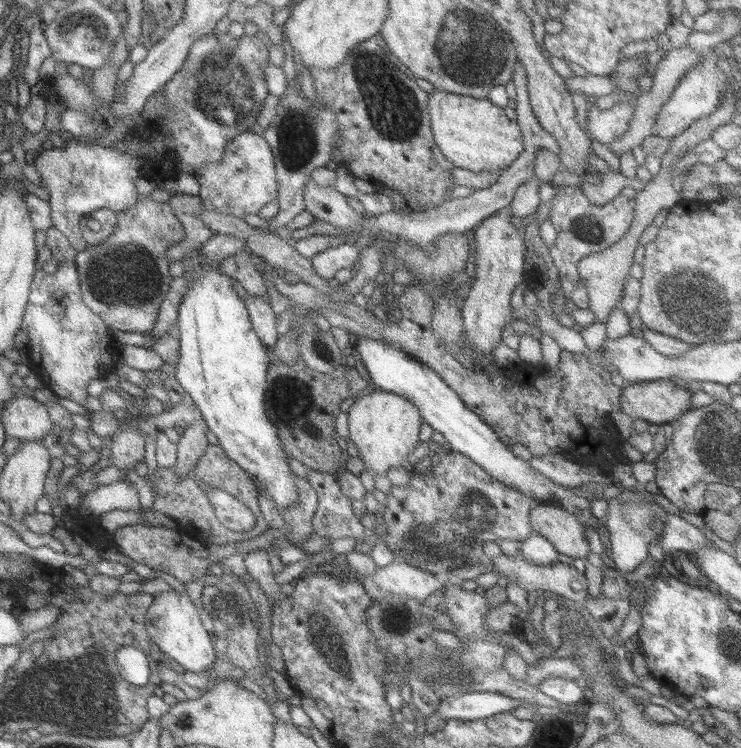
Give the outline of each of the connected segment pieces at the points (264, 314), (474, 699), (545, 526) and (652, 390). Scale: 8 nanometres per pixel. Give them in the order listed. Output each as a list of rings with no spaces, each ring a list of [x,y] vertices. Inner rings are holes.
[[[243,296],[243,304],[248,315],[248,322],[259,342],[266,348],[271,348],[276,342],[275,315],[269,303],[261,297]]]
[[[466,692],[461,697],[439,700],[433,714],[445,722],[480,720],[515,710],[517,701],[491,692]]]
[[[554,502],[533,504],[528,521],[531,530],[548,540],[559,554],[584,560],[589,554],[583,535],[584,525],[574,514],[569,514]]]
[[[670,380],[628,383],[622,387],[619,395],[620,411],[633,420],[639,418],[649,424],[660,426],[679,418],[691,408],[689,404],[690,393],[686,385]]]

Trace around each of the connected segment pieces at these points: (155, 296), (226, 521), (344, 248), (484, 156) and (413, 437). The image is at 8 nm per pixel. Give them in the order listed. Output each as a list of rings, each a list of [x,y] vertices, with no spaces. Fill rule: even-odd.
[[[139,195],[127,210],[117,212],[116,218],[117,226],[107,240],[88,245],[73,258],[80,297],[109,330],[147,334],[172,281],[164,257],[166,249],[179,243],[184,231],[167,203],[153,202],[144,195]]]
[[[207,490],[207,496],[216,519],[225,528],[239,532],[253,528],[255,515],[236,498],[224,490]]]
[[[341,244],[315,254],[309,259],[309,264],[315,276],[330,279],[338,270],[353,268],[357,259],[358,247],[353,244]]]
[[[439,89],[428,93],[426,109],[430,118],[432,141],[440,153],[457,168],[475,172],[505,170],[522,151],[522,136],[515,121],[510,120],[503,109],[485,99],[471,98],[462,94],[451,94]]]
[[[379,390],[365,391],[347,409],[346,415],[348,422],[348,438],[346,441],[349,440],[351,444],[355,444],[357,452],[359,452],[358,456],[363,461],[364,471],[366,468],[366,472],[372,476],[383,475],[389,468],[399,468],[405,465],[406,456],[412,452],[417,442],[419,442],[417,433],[423,420],[420,418],[416,406],[396,394]]]

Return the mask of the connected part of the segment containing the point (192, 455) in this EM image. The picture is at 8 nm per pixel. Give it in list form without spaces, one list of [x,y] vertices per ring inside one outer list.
[[[201,419],[182,430],[176,443],[176,458],[173,464],[177,478],[187,476],[187,472],[195,466],[197,457],[204,453],[208,445],[207,439],[205,439],[207,430],[208,428]]]

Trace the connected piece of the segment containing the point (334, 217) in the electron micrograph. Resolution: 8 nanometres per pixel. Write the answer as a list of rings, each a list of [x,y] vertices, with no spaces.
[[[310,179],[303,187],[303,208],[314,219],[343,231],[357,231],[362,215],[349,208],[346,198],[331,187],[317,187]]]

